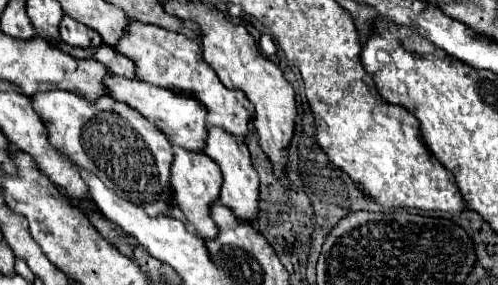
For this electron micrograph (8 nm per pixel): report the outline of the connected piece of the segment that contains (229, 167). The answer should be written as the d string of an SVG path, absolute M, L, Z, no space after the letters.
M209 127L209 137L205 145L205 153L215 159L215 163L223 171L223 187L219 201L233 211L233 215L241 221L255 221L259 215L259 175L251 163L249 149L241 137L231 137L225 129Z

